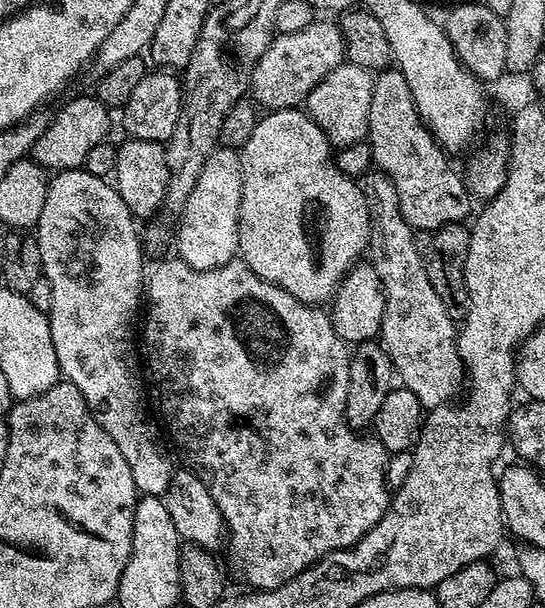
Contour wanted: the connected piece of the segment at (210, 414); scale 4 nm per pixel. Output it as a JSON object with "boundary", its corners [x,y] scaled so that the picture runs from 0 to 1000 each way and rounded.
{"boundary":[[[317,424],[317,426],[319,426],[319,428],[305,428],[305,426],[299,426],[299,428],[297,428],[297,429],[295,429],[295,431],[290,431],[290,433],[297,433],[297,431],[299,431],[299,434],[290,434],[290,436],[286,436],[286,438],[284,438],[284,441],[283,441],[283,449],[279,449],[279,451],[277,451],[277,454],[275,454],[275,449],[273,449],[273,454],[272,454],[272,459],[270,459],[270,461],[268,461],[268,462],[266,462],[266,467],[264,467],[264,520],[266,520],[266,513],[268,513],[268,535],[264,535],[264,536],[262,536],[262,539],[261,539],[261,566],[259,566],[259,559],[257,559],[257,592],[259,592],[259,597],[261,597],[261,599],[262,599],[262,600],[264,600],[264,612],[266,612],[266,617],[268,617],[268,612],[270,612],[270,615],[272,615],[272,617],[275,617],[275,632],[277,632],[277,635],[279,635],[279,637],[283,637],[283,651],[284,651],[284,655],[286,655],[286,656],[290,656],[290,678],[292,678],[292,681],[294,681],[294,683],[297,683],[297,691],[299,691],[299,694],[301,694],[301,696],[305,696],[305,704],[306,704],[306,707],[308,707],[308,709],[312,709],[312,724],[314,724],[314,725],[312,725],[312,724],[310,724],[310,729],[312,729],[312,730],[314,730],[314,732],[316,732],[316,737],[317,737],[317,730],[316,730],[316,729],[319,729],[319,737],[321,737],[321,738],[319,738],[319,737],[317,737],[317,742],[319,742],[319,743],[321,743],[321,745],[325,745],[325,743],[323,743],[323,742],[327,742],[327,743],[328,743],[328,747],[330,747],[330,748],[334,748],[334,757],[336,757],[336,760],[332,760],[332,762],[334,762],[334,763],[336,763],[336,765],[339,765],[339,768],[341,768],[341,770],[343,770],[343,771],[347,771],[347,773],[350,773],[350,775],[352,775],[352,776],[356,776],[356,778],[358,778],[358,780],[360,780],[360,781],[363,781],[363,783],[365,783],[365,786],[367,786],[367,793],[371,793],[371,794],[372,794],[372,796],[374,796],[374,799],[378,799],[378,801],[380,801],[380,803],[382,803],[382,809],[383,809],[383,813],[387,813],[387,816],[389,816],[389,819],[391,819],[391,821],[393,821],[393,822],[394,822],[394,832],[396,832],[396,834],[400,834],[400,836],[402,836],[402,842],[404,842],[404,845],[406,845],[406,847],[407,847],[407,849],[409,849],[409,859],[411,859],[411,862],[413,862],[413,873],[415,873],[415,875],[417,875],[417,877],[418,877],[418,898],[420,898],[420,895],[422,895],[422,908],[424,908],[424,911],[426,911],[426,913],[429,913],[429,934],[431,934],[431,938],[433,938],[433,939],[437,939],[437,941],[439,941],[439,944],[440,944],[440,946],[444,946],[444,947],[446,947],[446,951],[448,951],[448,952],[451,952],[451,954],[453,954],[453,957],[455,957],[455,959],[459,959],[459,961],[461,961],[461,962],[459,962],[459,964],[457,964],[457,965],[459,965],[459,967],[461,967],[461,969],[466,969],[466,970],[494,970],[494,969],[497,969],[497,967],[512,967],[512,964],[516,964],[516,962],[517,962],[517,961],[527,961],[527,959],[528,959],[528,956],[532,956],[532,954],[534,954],[534,952],[536,952],[536,951],[543,951],[543,949],[545,949],[545,947],[549,947],[549,946],[550,946],[550,944],[552,944],[552,941],[554,941],[554,939],[558,939],[558,936],[560,936],[560,934],[569,934],[569,933],[571,933],[571,931],[574,931],[574,929],[576,929],[576,928],[582,928],[582,926],[583,926],[583,923],[587,923],[587,921],[594,921],[594,919],[598,919],[598,914],[600,914],[600,913],[602,913],[602,910],[606,910],[606,908],[618,908],[618,906],[620,906],[620,903],[624,903],[624,901],[642,901],[642,900],[644,900],[644,898],[648,898],[648,895],[651,895],[651,893],[653,893],[653,891],[661,891],[661,885],[668,885],[668,878],[675,878],[675,872],[683,872],[683,865],[690,865],[690,859],[697,859],[697,857],[699,857],[699,855],[701,855],[701,854],[703,854],[703,852],[705,852],[705,845],[706,845],[706,844],[708,844],[708,839],[710,839],[710,836],[714,836],[714,834],[716,834],[716,819],[717,819],[717,814],[719,814],[719,809],[717,809],[717,804],[716,804],[716,803],[712,803],[712,801],[710,801],[710,793],[708,793],[708,762],[710,762],[710,755],[712,755],[712,745],[710,745],[710,740],[708,740],[708,735],[705,735],[705,732],[701,732],[701,729],[699,729],[699,727],[697,727],[697,725],[694,725],[694,722],[690,722],[690,720],[688,720],[688,719],[686,719],[686,717],[684,717],[684,715],[679,715],[679,714],[672,714],[672,715],[673,715],[673,717],[672,717],[672,719],[668,719],[668,720],[666,720],[666,724],[657,724],[657,717],[659,717],[659,712],[657,712],[657,711],[655,711],[655,709],[651,709],[651,706],[648,706],[648,704],[644,704],[644,702],[642,702],[642,699],[640,699],[640,697],[637,697],[637,696],[635,696],[635,656],[637,656],[637,655],[639,655],[639,609],[640,609],[640,607],[642,607],[642,587],[644,587],[644,581],[642,581],[642,579],[640,579],[640,577],[639,577],[639,567],[637,567],[637,564],[635,564],[635,561],[631,561],[631,559],[628,559],[628,558],[624,558],[624,554],[620,554],[620,551],[618,551],[618,549],[617,549],[617,543],[615,543],[615,541],[613,541],[613,531],[609,531],[609,528],[607,528],[607,526],[606,526],[606,523],[604,523],[604,518],[600,518],[600,515],[598,515],[598,513],[596,513],[596,512],[593,512],[593,508],[591,508],[591,507],[589,507],[589,505],[583,505],[583,503],[578,503],[578,502],[574,502],[574,500],[560,500],[560,498],[558,498],[558,497],[550,497],[550,495],[549,495],[549,493],[547,493],[547,492],[543,492],[543,490],[541,490],[541,487],[538,487],[538,485],[536,485],[536,484],[528,484],[528,482],[527,482],[527,480],[525,480],[525,479],[523,479],[523,477],[521,477],[521,475],[519,475],[519,474],[514,474],[514,472],[510,472],[510,470],[506,470],[506,469],[505,469],[505,467],[501,467],[501,465],[499,465],[499,464],[492,464],[492,462],[490,462],[490,461],[486,461],[486,459],[484,459],[484,457],[477,457],[477,456],[475,456],[475,454],[472,454],[472,452],[470,452],[470,449],[466,449],[466,446],[462,446],[462,444],[461,444],[461,442],[459,442],[459,441],[457,441],[457,439],[455,439],[455,436],[453,436],[453,434],[450,434],[450,433],[448,433],[448,429],[444,429],[444,426],[442,426],[442,424],[431,424],[431,426],[428,426],[428,428],[420,428],[420,429],[418,429],[418,431],[417,431],[417,433],[415,433],[415,434],[413,434],[413,436],[411,436],[411,438],[404,438],[404,439],[402,439],[402,441],[391,441],[391,442],[389,442],[389,444],[374,444],[374,446],[372,446],[372,447],[369,447],[369,446],[367,446],[367,444],[360,444],[360,442],[358,442],[358,441],[347,441],[347,439],[345,439],[345,438],[343,438],[343,436],[341,436],[341,433],[338,433],[338,429],[334,429],[334,426],[330,426],[330,424]]]}

